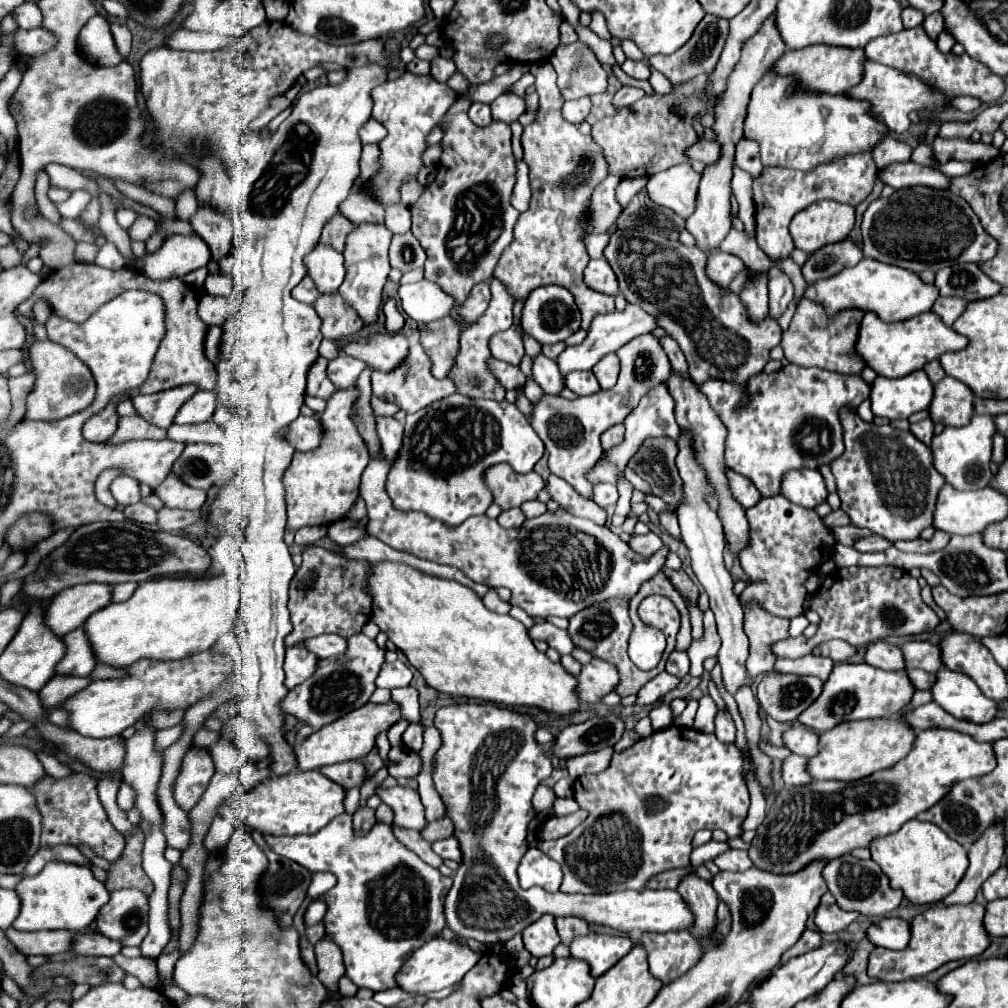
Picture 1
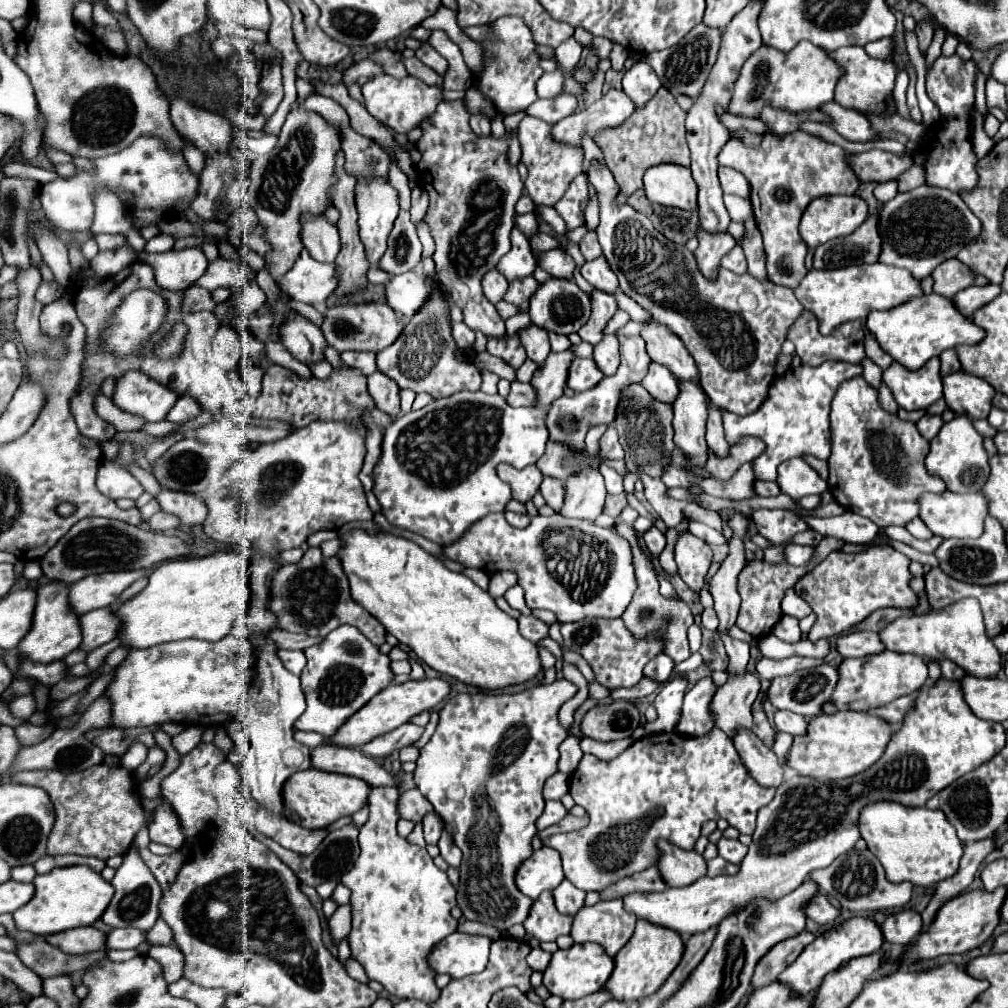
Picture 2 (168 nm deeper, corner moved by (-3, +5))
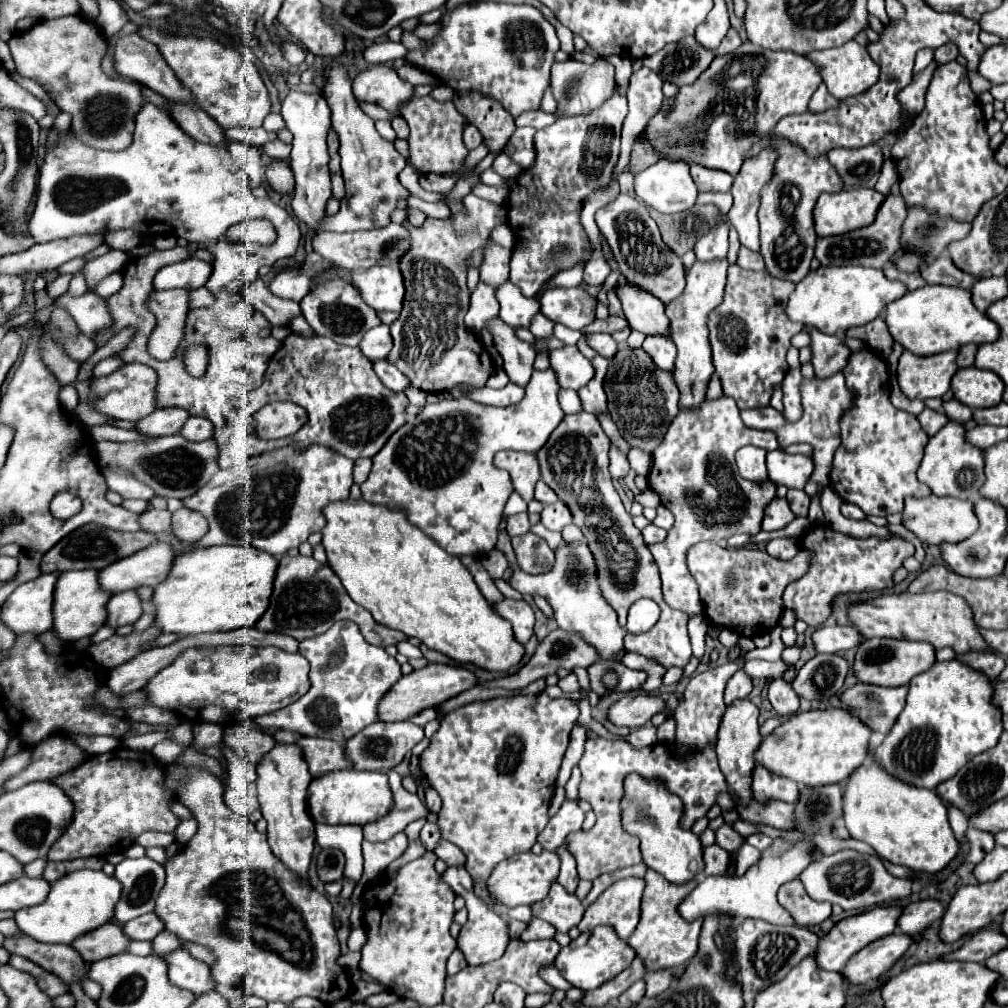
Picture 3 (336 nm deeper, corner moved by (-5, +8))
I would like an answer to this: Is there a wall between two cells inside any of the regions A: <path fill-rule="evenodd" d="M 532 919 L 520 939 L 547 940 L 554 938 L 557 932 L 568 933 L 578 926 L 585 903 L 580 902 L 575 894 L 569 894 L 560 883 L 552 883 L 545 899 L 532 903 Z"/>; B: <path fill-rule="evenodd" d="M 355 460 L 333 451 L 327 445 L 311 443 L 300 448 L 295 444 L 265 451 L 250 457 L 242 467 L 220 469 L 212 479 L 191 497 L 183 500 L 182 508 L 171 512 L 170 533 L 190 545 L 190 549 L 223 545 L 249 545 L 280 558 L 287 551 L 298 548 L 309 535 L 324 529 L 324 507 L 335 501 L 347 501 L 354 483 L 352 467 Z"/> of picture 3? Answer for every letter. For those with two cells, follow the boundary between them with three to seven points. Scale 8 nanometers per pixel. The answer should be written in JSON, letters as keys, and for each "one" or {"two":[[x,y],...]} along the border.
{"A":{"two":[[532,918],[541,918],[549,922],[556,932]]},"B":{"two":[[183,506],[198,510],[208,523],[205,533],[190,545]]}}

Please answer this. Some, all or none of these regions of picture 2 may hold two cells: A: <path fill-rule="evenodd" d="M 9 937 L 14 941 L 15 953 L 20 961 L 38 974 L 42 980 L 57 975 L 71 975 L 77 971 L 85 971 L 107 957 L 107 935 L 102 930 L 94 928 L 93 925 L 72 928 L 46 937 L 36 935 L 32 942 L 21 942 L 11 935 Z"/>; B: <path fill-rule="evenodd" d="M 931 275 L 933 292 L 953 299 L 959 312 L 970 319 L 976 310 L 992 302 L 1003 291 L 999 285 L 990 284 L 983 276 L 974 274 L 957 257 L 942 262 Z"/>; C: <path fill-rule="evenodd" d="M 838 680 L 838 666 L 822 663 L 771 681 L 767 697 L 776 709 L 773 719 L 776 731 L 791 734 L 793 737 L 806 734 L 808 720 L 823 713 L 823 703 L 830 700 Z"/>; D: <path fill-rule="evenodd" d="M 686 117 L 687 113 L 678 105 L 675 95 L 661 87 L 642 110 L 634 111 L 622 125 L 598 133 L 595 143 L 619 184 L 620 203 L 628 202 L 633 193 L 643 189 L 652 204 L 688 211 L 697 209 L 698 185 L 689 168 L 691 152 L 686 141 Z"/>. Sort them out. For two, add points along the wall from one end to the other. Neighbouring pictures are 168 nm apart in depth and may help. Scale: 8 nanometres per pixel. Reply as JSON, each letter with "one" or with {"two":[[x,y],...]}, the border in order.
{"A":{"two":[[46,937],[45,939],[49,943],[67,953],[83,954],[86,951],[106,951]]},"B":{"two":[[988,283],[969,285],[958,292],[953,298]]},"C":{"two":[[776,709],[789,709],[799,713],[807,720]]},"D":{"two":[[688,167],[677,163],[658,163],[650,167],[643,174],[643,188]]}}

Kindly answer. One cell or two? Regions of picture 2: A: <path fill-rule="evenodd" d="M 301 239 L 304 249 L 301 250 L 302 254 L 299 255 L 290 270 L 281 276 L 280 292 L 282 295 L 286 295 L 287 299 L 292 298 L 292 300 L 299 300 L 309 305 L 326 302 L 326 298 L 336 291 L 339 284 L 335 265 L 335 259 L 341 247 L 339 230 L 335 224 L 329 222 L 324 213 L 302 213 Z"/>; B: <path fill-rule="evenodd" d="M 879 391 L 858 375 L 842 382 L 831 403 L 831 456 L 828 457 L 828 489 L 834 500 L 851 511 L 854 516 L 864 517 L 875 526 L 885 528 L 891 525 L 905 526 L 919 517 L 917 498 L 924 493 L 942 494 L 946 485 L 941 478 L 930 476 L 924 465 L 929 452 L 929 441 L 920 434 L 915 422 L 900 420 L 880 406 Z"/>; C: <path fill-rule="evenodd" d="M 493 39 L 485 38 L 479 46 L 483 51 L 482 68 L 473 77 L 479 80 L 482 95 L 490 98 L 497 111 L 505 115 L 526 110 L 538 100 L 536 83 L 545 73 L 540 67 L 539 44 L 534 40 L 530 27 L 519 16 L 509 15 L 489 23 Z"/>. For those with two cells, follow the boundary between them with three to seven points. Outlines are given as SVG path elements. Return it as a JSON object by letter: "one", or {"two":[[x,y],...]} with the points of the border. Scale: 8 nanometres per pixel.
{"A":{"two":[[305,247],[307,252],[319,261],[334,263]]},"B":"one","C":"one"}

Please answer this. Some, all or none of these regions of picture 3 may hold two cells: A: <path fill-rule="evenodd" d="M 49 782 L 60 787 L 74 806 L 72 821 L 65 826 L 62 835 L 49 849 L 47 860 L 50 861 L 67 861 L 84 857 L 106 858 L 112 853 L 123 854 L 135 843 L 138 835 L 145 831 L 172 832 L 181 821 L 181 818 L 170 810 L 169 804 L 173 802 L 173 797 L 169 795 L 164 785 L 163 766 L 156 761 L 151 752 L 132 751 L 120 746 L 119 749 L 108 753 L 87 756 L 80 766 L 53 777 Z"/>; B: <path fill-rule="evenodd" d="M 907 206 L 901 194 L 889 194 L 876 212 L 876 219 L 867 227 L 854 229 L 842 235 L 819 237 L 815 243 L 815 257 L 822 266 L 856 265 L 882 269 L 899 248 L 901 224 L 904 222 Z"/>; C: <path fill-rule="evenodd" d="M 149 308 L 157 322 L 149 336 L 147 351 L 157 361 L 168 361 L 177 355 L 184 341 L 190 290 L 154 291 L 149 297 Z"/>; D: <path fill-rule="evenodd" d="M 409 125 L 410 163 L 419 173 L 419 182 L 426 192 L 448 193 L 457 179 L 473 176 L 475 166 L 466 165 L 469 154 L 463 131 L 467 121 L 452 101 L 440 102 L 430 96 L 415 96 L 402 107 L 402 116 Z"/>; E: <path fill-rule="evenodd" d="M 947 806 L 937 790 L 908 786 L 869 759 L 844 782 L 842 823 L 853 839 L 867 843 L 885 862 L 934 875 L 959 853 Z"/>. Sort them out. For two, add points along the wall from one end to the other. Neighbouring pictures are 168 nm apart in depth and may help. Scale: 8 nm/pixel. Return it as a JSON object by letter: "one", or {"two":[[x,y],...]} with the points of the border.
{"A":"one","B":"one","C":"one","D":{"two":[[420,175],[433,172],[457,178]]},"E":"one"}

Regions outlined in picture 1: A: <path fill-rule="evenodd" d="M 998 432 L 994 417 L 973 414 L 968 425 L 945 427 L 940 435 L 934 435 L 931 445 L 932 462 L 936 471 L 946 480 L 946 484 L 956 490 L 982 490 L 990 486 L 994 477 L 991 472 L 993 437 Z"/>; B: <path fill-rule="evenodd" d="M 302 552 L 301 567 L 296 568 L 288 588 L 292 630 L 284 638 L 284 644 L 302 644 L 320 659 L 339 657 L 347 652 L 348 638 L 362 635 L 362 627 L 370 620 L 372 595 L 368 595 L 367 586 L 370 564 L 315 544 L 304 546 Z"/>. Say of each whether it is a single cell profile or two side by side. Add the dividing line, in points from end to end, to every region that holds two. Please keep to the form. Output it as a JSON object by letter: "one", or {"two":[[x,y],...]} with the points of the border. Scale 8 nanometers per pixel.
{"A":"one","B":{"two":[[347,638],[344,635],[326,632],[306,638],[302,643]]}}

